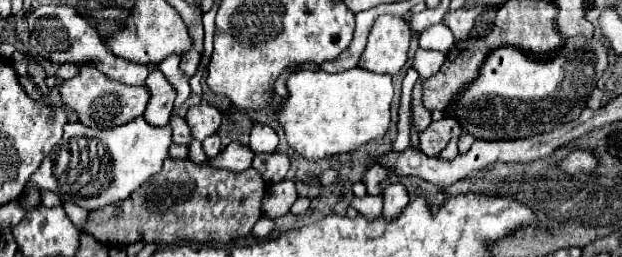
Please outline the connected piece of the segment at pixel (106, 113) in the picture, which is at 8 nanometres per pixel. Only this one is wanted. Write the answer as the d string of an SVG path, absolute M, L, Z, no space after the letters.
M79 63L77 69L79 73L75 77L59 85L59 93L63 105L71 107L77 113L79 123L95 129L113 129L145 113L149 101L147 87L135 87L135 85L125 85L121 81L115 81L105 73L101 73L93 63Z

